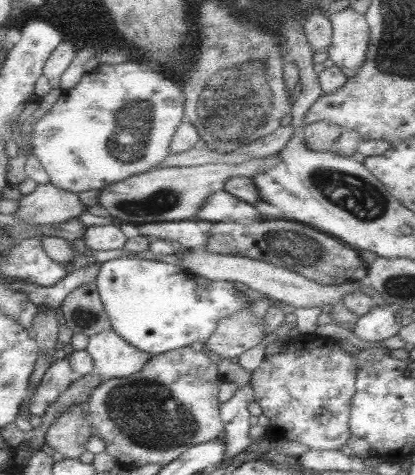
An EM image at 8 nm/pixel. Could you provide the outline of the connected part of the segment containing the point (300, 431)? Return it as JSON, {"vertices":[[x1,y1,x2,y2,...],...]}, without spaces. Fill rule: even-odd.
{"vertices":[[303,334,289,338,287,346,278,353,265,355,259,365,251,371,249,386,252,390,252,402,256,402,262,415,268,419,266,437,269,441,280,438,305,445,308,450,341,450,342,445,351,436,348,430,348,411,354,394,356,375,355,361,337,343,318,343,315,334]]}

